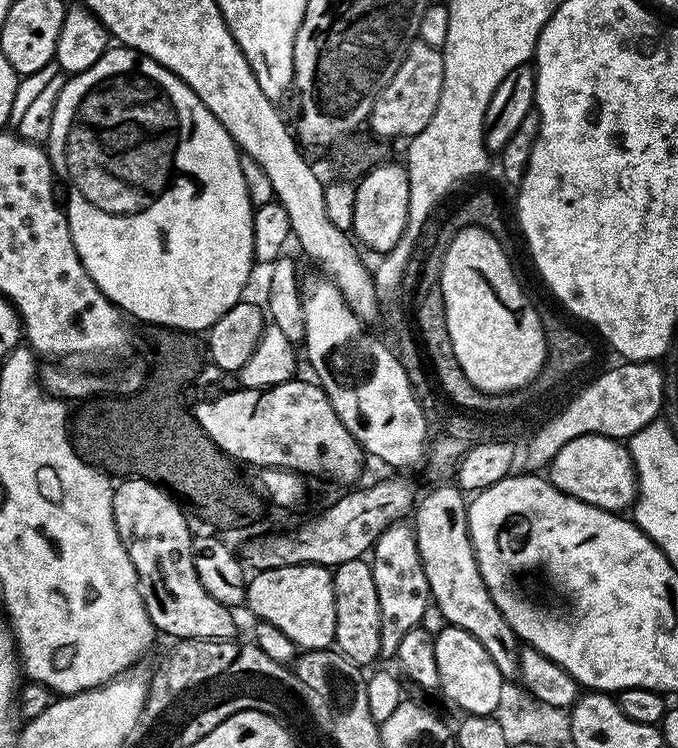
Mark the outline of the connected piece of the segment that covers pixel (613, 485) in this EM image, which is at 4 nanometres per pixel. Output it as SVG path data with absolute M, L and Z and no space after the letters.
M579 436L566 442L566 446L555 452L551 459L552 469L546 472L546 476L559 492L578 498L595 508L605 508L607 512L620 514L625 511L623 508L633 507L636 498L636 466L621 441L612 440L609 436Z

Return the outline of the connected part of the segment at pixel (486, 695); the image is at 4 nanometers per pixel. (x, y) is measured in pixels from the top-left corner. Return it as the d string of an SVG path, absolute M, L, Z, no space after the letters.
M444 626L444 629L442 629L440 633L437 631L434 636L434 658L438 662L438 674L440 675L440 682L438 685L439 691L444 691L445 698L448 699L450 703L457 704L462 710L461 713L470 716L490 716L497 711L495 708L498 707L499 704L501 707L502 701L506 696L506 678L498 670L498 666L494 666L494 658L490 658L490 654L486 654L486 646L482 646L482 642L478 642L478 638L474 638L469 632L461 628Z

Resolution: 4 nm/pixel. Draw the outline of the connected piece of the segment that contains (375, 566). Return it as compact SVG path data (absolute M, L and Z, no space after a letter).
M397 520L376 540L373 545L372 577L379 600L380 616L380 656L385 659L397 655L405 634L423 623L423 616L430 608L431 596L425 571L422 570L421 558L418 554L415 531L404 520Z

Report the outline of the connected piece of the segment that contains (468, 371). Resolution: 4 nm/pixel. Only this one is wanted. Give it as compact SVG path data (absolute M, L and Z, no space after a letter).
M465 227L459 229L455 235L457 236L449 242L448 249L444 252L444 261L440 264L440 277L438 277L438 283L444 295L444 305L446 306L446 326L450 330L450 342L454 342L454 358L458 358L458 366L462 366L466 378L470 378L470 382L474 382L474 386L479 392L499 393L527 389L528 383L535 376L539 377L543 373L548 359L548 337L544 331L541 313L536 313L535 306L528 304L528 296L524 293L524 288L520 285L520 280L516 277L511 262L508 261L506 248L500 245L488 230L478 227Z

